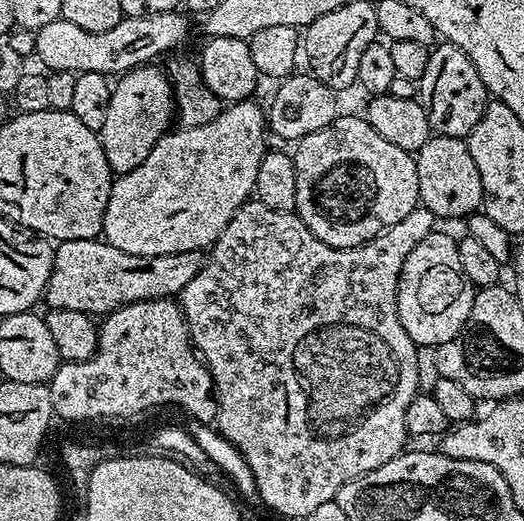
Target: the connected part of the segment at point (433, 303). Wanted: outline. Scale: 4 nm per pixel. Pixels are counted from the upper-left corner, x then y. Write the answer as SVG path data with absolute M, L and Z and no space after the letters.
M440 232L426 235L426 239L406 255L396 292L402 327L406 327L406 335L420 347L439 347L457 337L472 306L474 286L466 279L466 271L462 271L462 262L458 260L457 238Z

